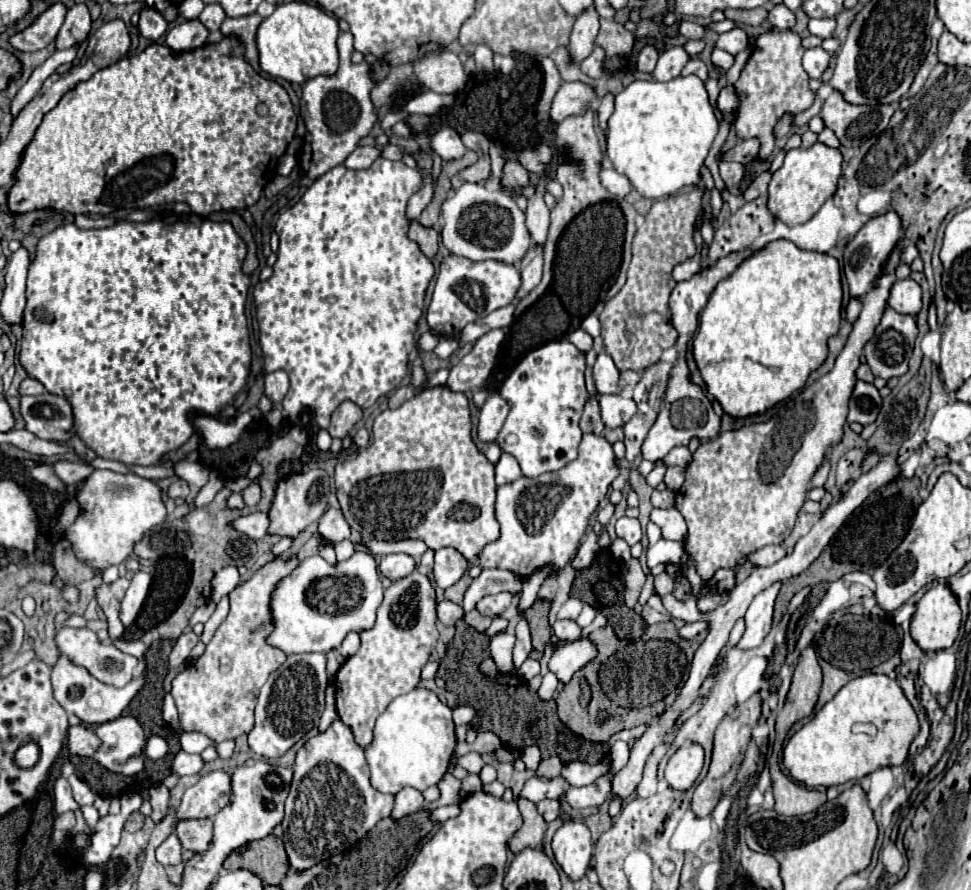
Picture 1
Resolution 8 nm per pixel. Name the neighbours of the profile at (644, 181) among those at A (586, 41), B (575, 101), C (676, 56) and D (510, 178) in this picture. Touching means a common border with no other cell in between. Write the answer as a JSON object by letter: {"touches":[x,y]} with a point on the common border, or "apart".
{"A":"apart","B":"apart","C":{"touches":[664,81]},"D":"apart"}

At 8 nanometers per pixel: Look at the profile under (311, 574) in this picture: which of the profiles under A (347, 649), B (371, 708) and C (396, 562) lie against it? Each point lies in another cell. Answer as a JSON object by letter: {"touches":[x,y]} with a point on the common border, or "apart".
{"A":{"touches":[345,637]},"B":{"touches":[376,612]},"C":{"touches":[379,572]}}

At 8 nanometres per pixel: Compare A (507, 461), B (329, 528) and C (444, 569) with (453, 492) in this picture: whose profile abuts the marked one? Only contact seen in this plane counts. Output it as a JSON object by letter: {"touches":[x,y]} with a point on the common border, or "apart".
{"A":{"touches":[494,475]},"B":{"touches":[343,516]},"C":{"touches":[455,549]}}

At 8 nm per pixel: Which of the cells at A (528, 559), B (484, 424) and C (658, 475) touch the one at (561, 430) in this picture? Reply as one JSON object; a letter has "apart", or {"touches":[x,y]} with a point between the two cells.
{"A":{"touches":[560,467]},"B":{"touches":[507,412]},"C":"apart"}

